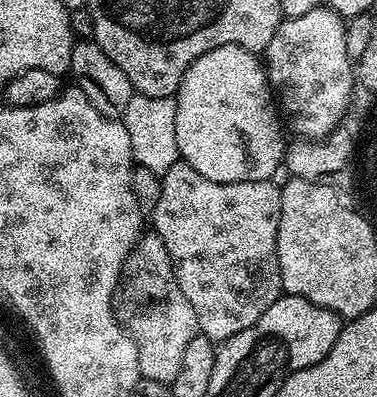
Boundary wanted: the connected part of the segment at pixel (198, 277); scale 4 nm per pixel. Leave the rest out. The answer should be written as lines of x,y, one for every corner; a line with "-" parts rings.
178,161
161,176
159,205
151,212
152,230
167,245
167,253
179,281
179,289
195,309
197,329
214,341
224,341
251,329
276,299
281,298
281,270
277,260
277,234
281,212
281,188
276,182
220,183
203,177
187,162

